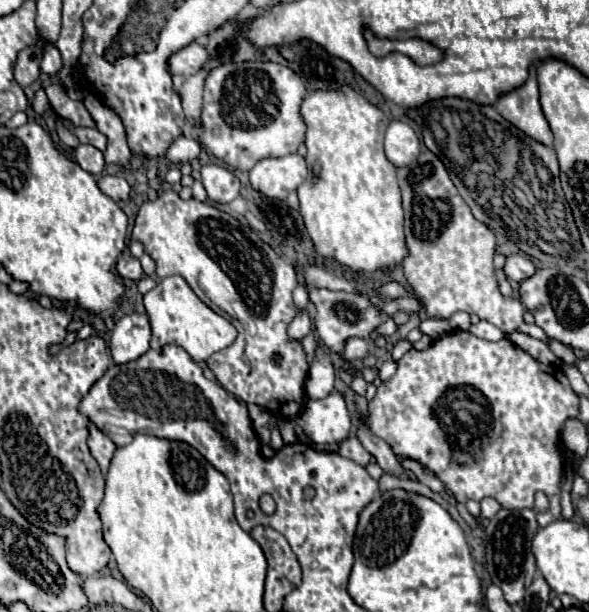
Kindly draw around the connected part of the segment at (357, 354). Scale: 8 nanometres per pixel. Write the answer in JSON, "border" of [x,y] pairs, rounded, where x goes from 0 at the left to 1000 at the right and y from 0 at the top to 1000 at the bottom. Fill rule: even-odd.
{"border":[[[593,552],[589,556],[586,578],[582,578],[586,588],[606,592],[606,588],[616,588],[623,578],[626,578],[626,562],[620,556],[613,556],[613,552]]]}

